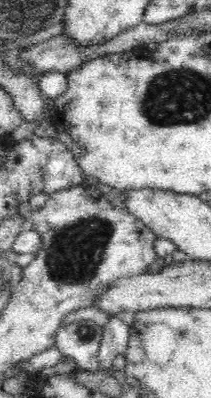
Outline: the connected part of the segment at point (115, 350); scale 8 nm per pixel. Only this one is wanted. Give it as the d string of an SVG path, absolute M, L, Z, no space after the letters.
M111 316L102 328L101 344L99 345L99 360L101 371L113 371L114 361L118 355L124 355L130 341L130 326L117 316Z

